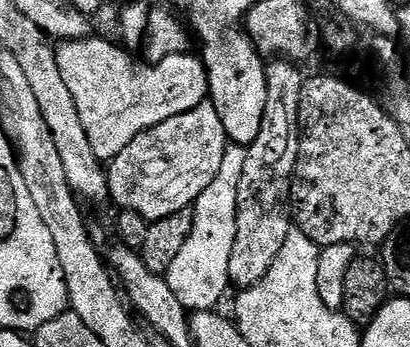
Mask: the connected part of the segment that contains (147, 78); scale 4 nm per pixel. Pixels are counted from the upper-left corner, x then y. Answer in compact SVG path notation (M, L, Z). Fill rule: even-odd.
M97 36L64 40L56 47L55 57L61 78L65 78L65 86L69 86L73 102L77 102L89 146L93 146L93 154L101 162L121 154L137 134L165 122L165 118L185 114L185 110L193 110L193 106L208 99L207 71L198 55L178 52L163 60L142 62L135 68L118 43L110 44Z

